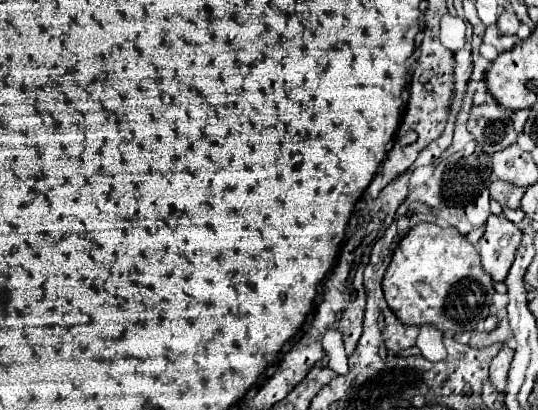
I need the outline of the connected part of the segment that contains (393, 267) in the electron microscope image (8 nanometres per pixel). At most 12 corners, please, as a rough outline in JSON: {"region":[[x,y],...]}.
{"region":[[418,224],[382,278],[406,326],[470,332],[494,286],[456,228]]}

